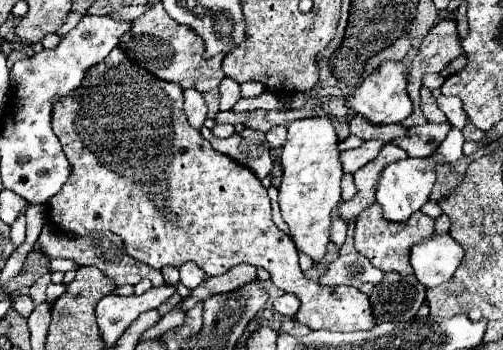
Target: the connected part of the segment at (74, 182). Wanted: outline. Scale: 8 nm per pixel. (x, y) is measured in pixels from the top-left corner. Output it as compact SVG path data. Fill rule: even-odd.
M118 46L114 48L102 62L98 62L98 66L92 66L86 72L86 82L82 82L82 86L70 94L70 98L58 98L58 102L54 102L54 118L52 118L52 128L54 134L60 138L62 142L62 150L70 162L70 178L64 182L62 190L58 194L54 194L54 198L50 198L50 204L46 204L46 218L48 224L56 230L56 232L64 232L64 234L90 234L90 232L112 232L118 234L124 244L126 244L126 252L136 258L138 262L144 262L156 270L160 270L162 266L170 264L170 266L182 266L186 262L196 262L198 266L202 266L202 270L208 276L220 276L224 272L228 272L232 266L236 264L252 264L256 268L264 268L266 272L270 272L274 286L280 288L282 292L288 294L296 294L300 298L300 310L296 312L294 320L296 322L304 322L310 330L332 330L332 332L354 332L354 330L370 330L376 320L374 320L374 312L370 310L370 300L364 292L360 292L358 288L352 286L320 286L318 282L312 282L308 278L304 278L300 266L298 266L298 250L292 242L290 236L286 236L282 230L278 230L278 226L272 220L272 212L270 212L270 198L266 194L266 188L260 184L260 180L246 170L244 166L240 166L238 162L234 162L232 158L226 158L224 154L218 154L210 142L206 138L202 138L202 134L192 128L184 116L182 110L182 88L178 84L154 78L154 74L150 74L148 70L142 70L138 64L130 62L130 58L126 58L124 50Z

